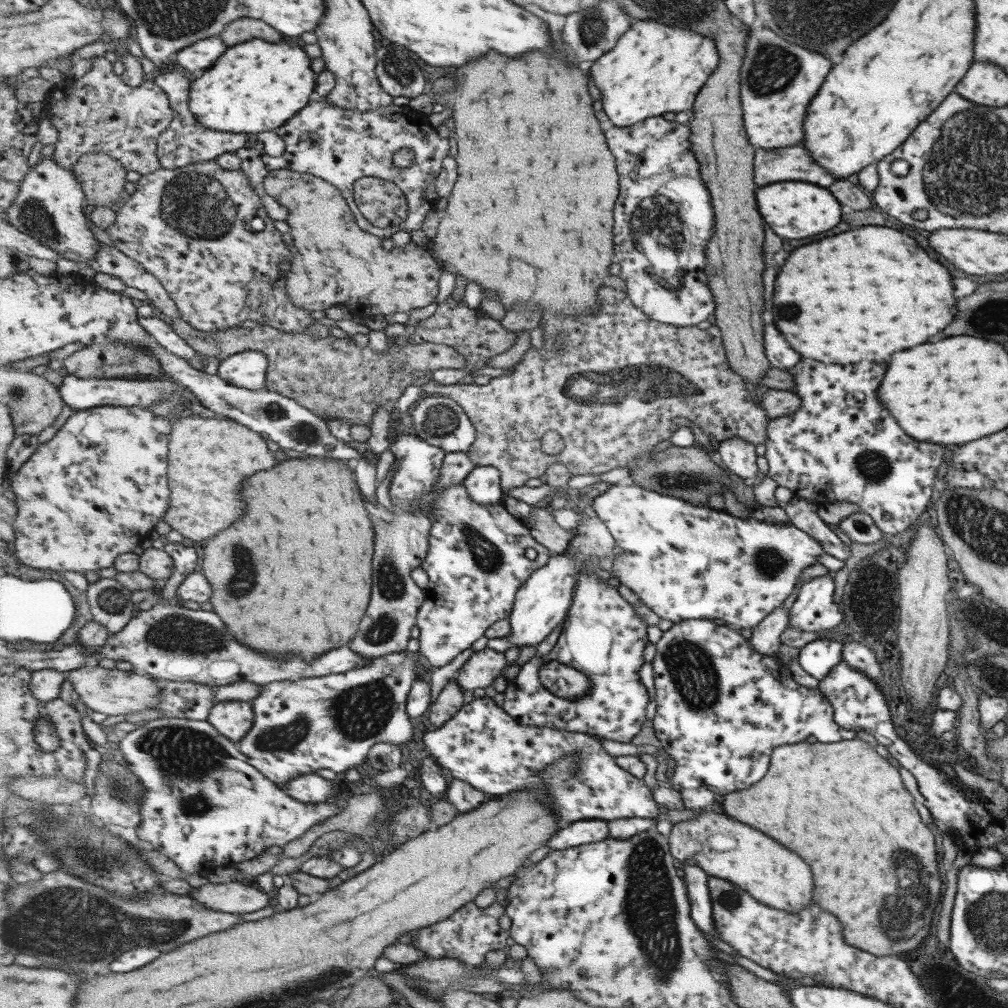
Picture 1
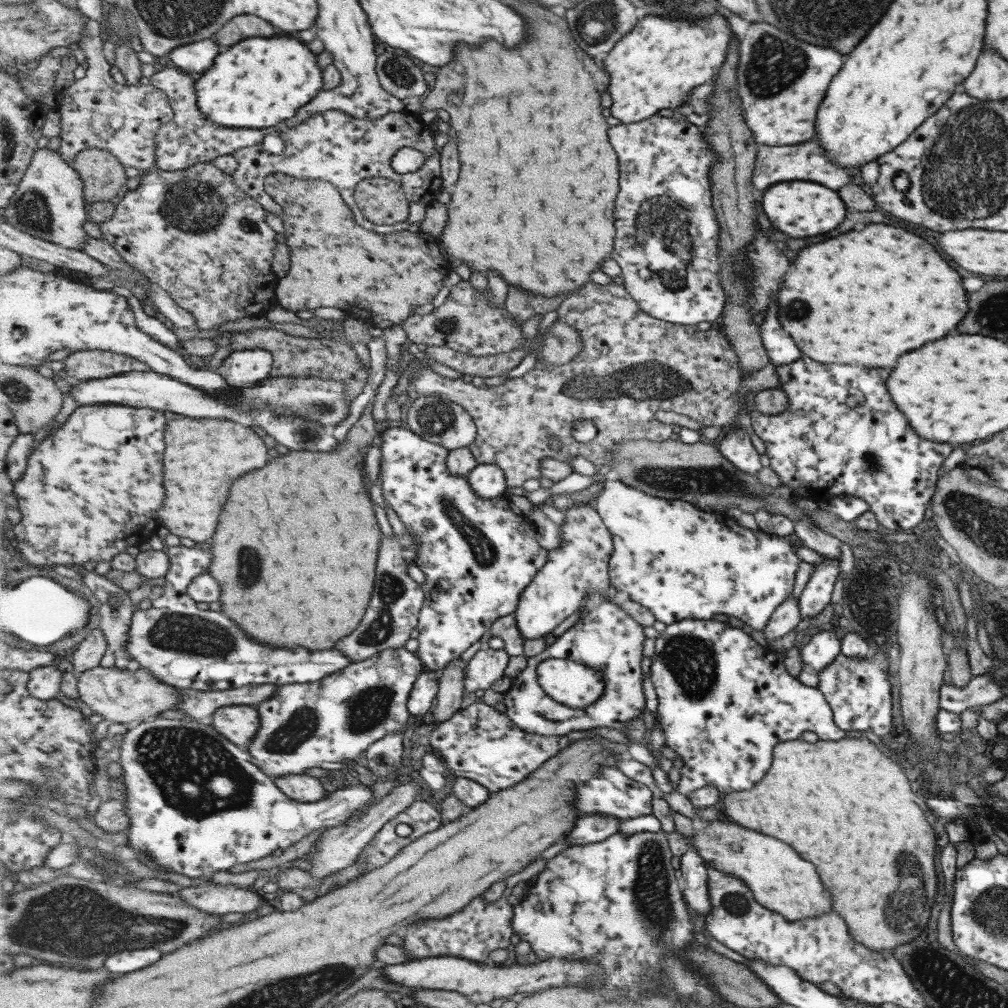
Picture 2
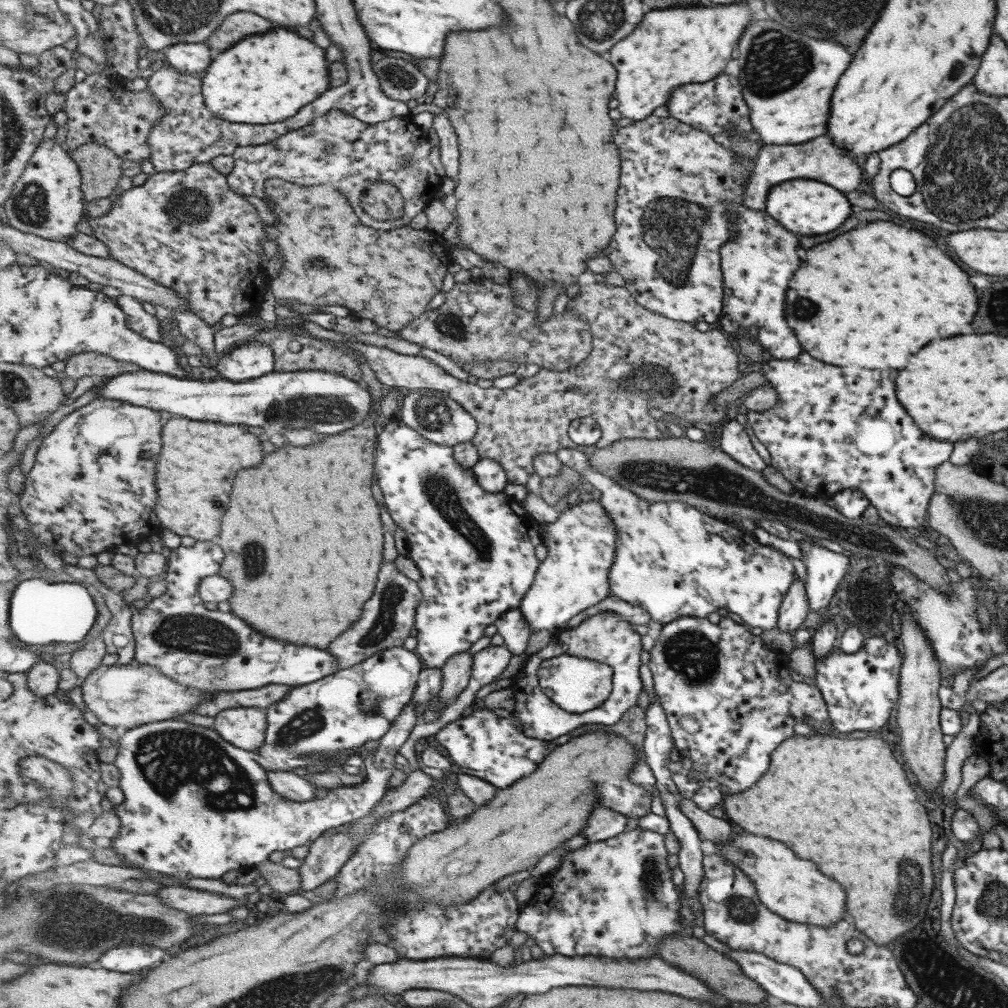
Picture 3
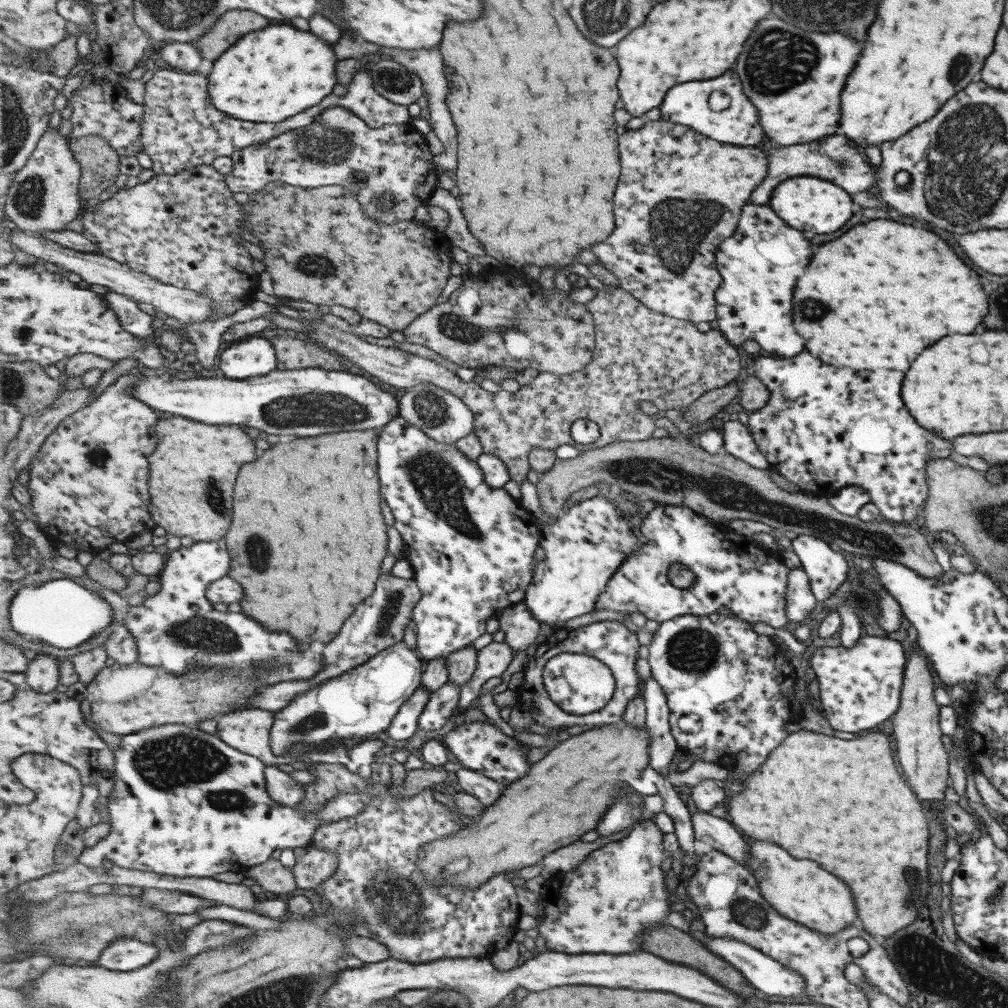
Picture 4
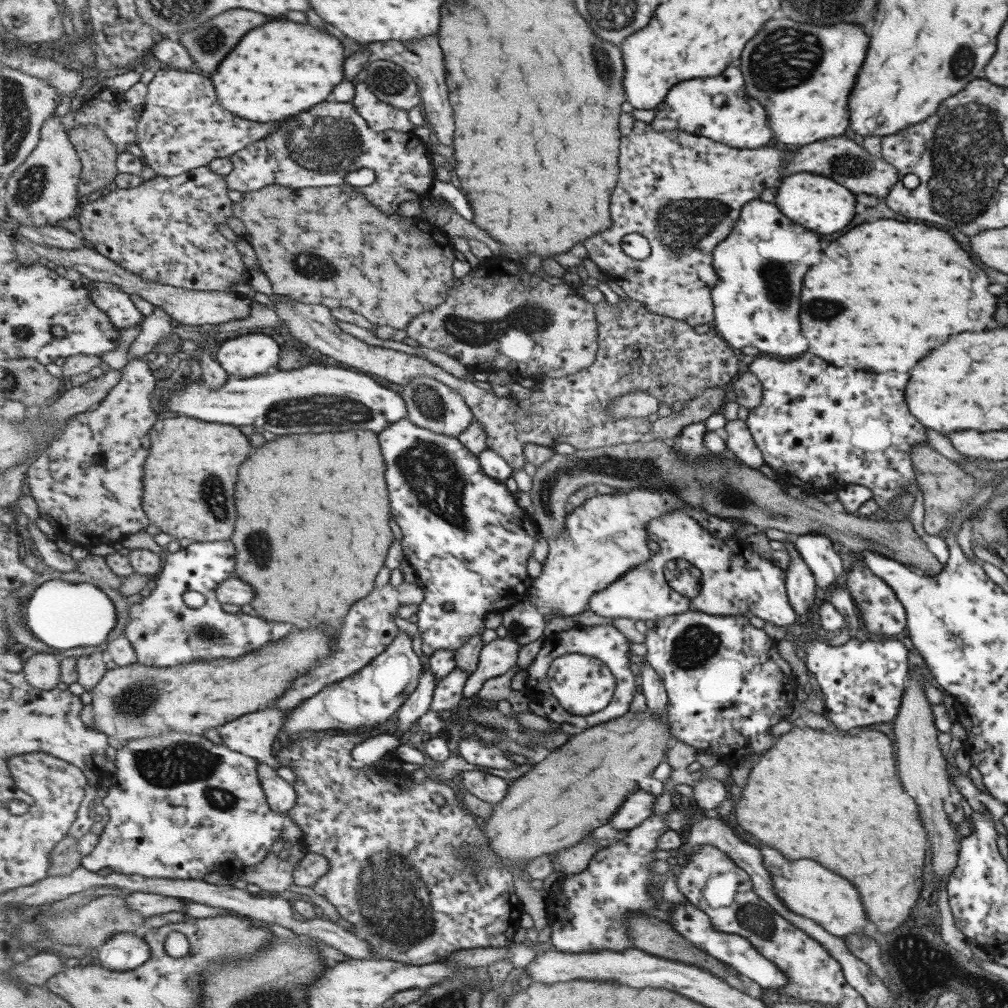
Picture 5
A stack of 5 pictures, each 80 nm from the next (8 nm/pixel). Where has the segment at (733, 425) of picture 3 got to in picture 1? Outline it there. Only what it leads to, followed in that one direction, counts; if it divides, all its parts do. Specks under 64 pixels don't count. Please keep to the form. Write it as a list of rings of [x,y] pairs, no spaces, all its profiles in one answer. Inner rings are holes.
[[[729,439],[719,444],[720,461],[735,475],[752,480],[758,473],[754,444],[745,439]]]

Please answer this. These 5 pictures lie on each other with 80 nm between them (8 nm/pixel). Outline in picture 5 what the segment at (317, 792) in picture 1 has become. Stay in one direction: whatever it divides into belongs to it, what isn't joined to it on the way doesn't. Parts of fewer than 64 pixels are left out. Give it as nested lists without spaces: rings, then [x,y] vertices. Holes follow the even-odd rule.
[[[259,764],[259,775],[270,807],[277,812],[287,812],[297,804],[298,794],[293,783],[276,773],[277,769],[269,764]]]

